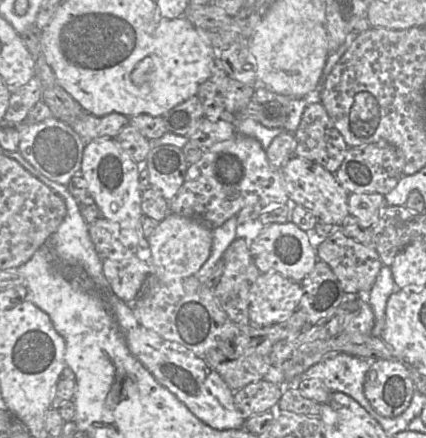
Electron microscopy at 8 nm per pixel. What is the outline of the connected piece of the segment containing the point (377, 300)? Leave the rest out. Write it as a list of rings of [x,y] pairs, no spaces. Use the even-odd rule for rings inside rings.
[[[383,265],[370,293],[366,295],[366,302],[371,306],[375,324],[372,335],[381,337],[385,326],[385,312],[389,297],[396,292],[398,288],[393,279],[391,267]]]

